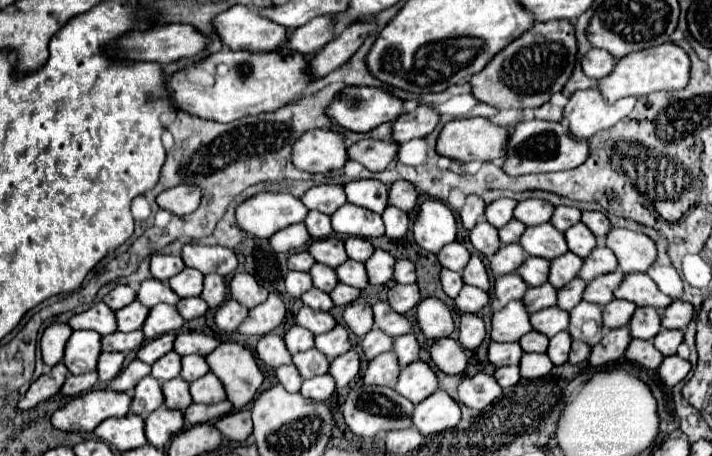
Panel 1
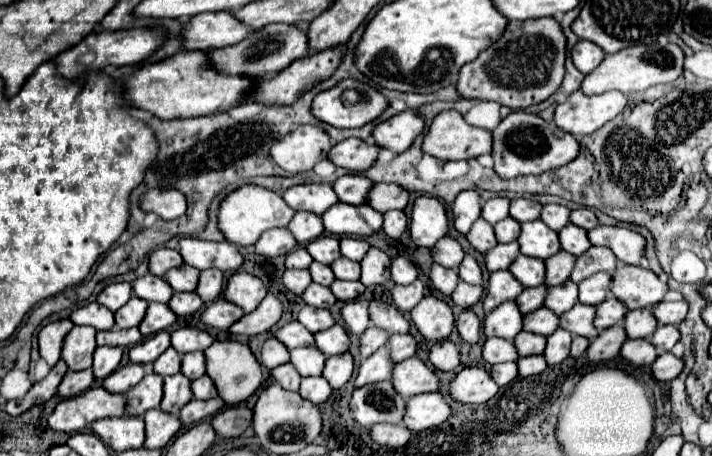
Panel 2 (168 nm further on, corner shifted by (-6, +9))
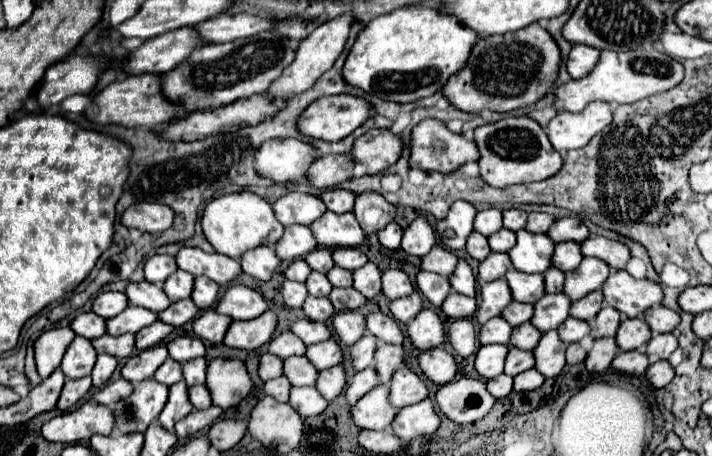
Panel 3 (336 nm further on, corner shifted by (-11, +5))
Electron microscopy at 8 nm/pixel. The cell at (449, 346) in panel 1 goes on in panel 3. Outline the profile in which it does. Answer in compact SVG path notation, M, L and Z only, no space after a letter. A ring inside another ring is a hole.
M431 348L431 350L421 352L419 368L431 382L435 382L439 386L451 382L457 374L455 358L449 352L445 352L443 348Z

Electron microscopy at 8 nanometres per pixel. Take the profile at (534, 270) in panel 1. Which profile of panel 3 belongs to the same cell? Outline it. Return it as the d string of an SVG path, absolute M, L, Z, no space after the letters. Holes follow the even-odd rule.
M511 268L505 276L511 296L515 302L525 302L525 304L535 304L543 294L545 294L545 284L541 274L523 274L515 268Z

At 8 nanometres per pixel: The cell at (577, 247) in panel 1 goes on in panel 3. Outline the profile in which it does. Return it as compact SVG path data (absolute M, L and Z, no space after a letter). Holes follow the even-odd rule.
M561 242L555 246L553 258L551 258L551 266L559 268L561 272L569 272L575 270L581 262L581 250L577 242Z

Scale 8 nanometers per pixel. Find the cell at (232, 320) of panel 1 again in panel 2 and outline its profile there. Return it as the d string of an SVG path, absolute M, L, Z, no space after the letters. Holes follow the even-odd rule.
M218 298L206 306L202 322L218 330L228 330L236 320L240 320L242 314L242 308L236 308L236 304L230 304L226 298Z

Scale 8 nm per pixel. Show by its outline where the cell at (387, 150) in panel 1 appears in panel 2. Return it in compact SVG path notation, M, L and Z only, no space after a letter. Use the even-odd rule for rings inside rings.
M348 138L348 140L338 142L330 150L328 158L336 166L356 170L356 172L364 172L366 168L370 168L376 162L380 152L382 152L382 148L378 148L378 144L374 144L374 142L368 144L362 138Z

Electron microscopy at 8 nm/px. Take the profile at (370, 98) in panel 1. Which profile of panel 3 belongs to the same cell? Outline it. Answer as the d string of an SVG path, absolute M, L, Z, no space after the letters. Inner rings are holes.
M349 94L325 96L311 102L309 108L299 114L297 128L309 138L339 142L359 128L367 118L369 104L365 100Z

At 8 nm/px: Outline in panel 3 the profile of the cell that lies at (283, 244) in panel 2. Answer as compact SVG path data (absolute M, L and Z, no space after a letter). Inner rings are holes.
M259 246L253 248L251 252L245 252L239 258L239 264L245 274L253 276L255 280L267 282L273 270L279 266L279 258L275 256L275 246Z

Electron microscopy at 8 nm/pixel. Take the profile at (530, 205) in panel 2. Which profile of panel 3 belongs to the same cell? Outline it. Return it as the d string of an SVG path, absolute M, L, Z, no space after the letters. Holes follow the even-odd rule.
M505 210L503 212L503 228L507 228L507 230L513 230L513 232L517 232L517 230L521 230L523 228L523 224L527 222L527 212L521 212L521 210Z

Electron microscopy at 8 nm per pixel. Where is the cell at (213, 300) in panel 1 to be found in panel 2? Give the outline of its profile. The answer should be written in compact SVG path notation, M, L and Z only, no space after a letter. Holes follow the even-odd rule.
M208 268L200 272L200 282L198 282L196 292L206 304L214 302L222 294L222 288L224 288L224 276L220 270Z

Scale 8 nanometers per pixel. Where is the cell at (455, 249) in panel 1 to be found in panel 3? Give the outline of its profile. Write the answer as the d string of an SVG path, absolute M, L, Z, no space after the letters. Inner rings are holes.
M435 246L435 248L431 248L431 252L427 256L421 258L421 270L435 272L441 276L451 276L457 260L459 258L451 250L447 250L443 246Z

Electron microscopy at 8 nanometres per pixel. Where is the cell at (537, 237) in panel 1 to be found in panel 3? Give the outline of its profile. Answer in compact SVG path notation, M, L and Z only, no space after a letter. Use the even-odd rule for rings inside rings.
M527 230L517 232L517 244L507 252L511 264L519 272L543 274L551 266L555 244L545 234L531 234Z

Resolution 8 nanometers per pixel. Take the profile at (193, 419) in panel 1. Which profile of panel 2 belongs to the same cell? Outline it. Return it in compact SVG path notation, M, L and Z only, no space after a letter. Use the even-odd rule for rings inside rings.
M212 398L212 400L190 400L182 410L180 410L180 420L184 426L192 426L198 424L202 420L212 418L214 414L218 414L224 408L224 400L220 398Z

